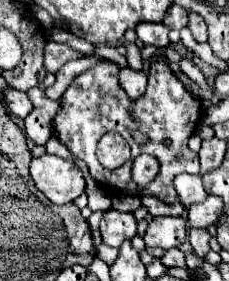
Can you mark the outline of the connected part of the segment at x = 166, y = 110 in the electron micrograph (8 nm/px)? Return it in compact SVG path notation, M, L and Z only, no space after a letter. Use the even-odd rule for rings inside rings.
M102 60L96 66L92 66L90 70L82 72L78 78L74 78L70 88L62 94L60 110L58 110L56 118L52 120L54 136L76 158L84 160L90 168L90 176L96 182L100 182L102 186L106 186L110 192L154 196L154 198L162 200L164 204L172 206L178 200L172 180L182 172L190 172L190 174L200 172L198 154L188 148L188 138L192 136L194 128L200 122L200 100L194 98L182 86L182 82L174 76L174 72L164 62L154 62L150 66L148 90L136 100L128 98L126 90L120 86L118 74L120 74L120 66L116 62ZM134 130L140 130L142 134L146 134L150 138L150 142L146 146L138 146L132 140ZM106 132L118 132L124 140L132 142L132 160L142 152L152 154L160 160L160 172L146 188L138 188L132 182L132 176L130 176L132 160L128 160L124 166L120 166L116 170L106 170L100 166L100 162L96 160L96 144ZM166 140L170 140L170 146L166 146Z

